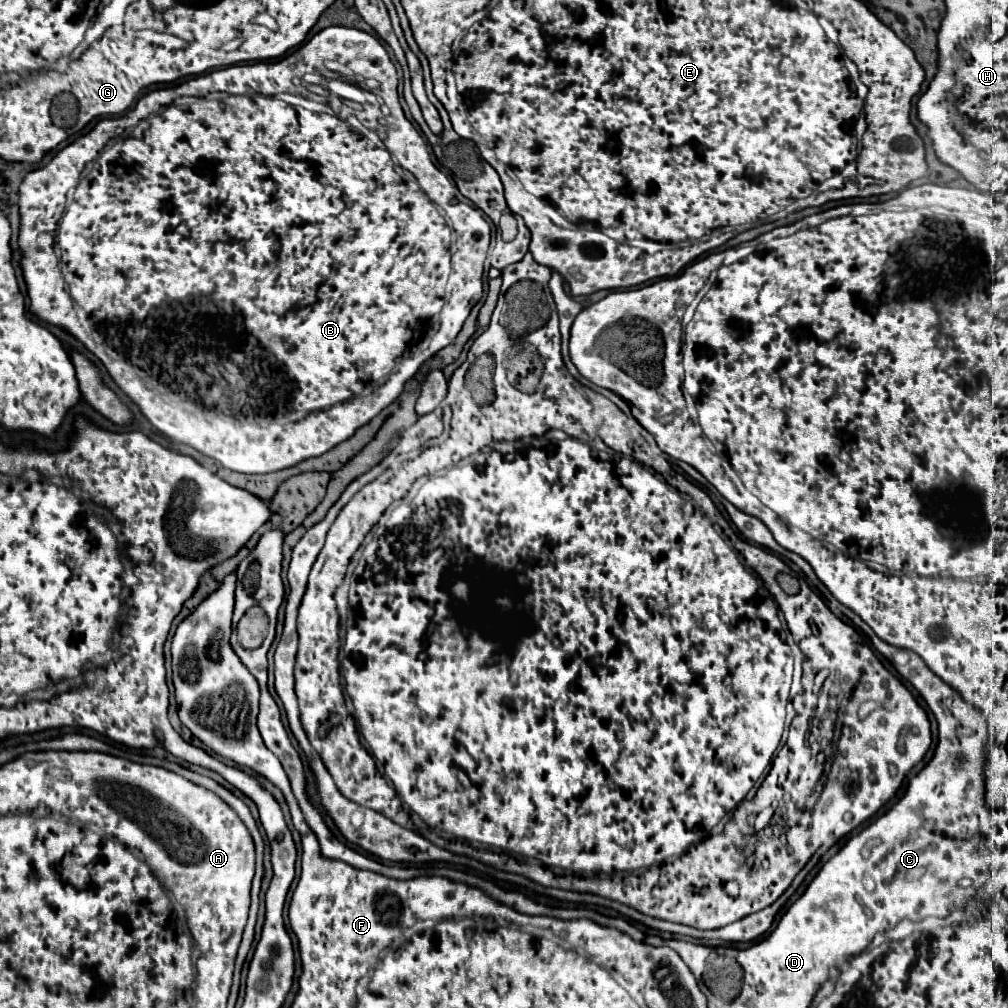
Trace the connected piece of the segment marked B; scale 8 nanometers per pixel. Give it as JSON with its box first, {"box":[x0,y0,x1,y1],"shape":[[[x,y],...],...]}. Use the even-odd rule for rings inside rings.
{"box":[18,27,492,473],"shape":[[[326,27],[320,33],[316,33],[308,43],[298,47],[292,55],[288,55],[288,57],[284,57],[284,59],[280,59],[276,63],[252,63],[252,65],[234,65],[234,67],[226,67],[226,69],[216,69],[212,73],[188,79],[188,81],[184,81],[184,83],[180,83],[176,87],[148,93],[126,115],[100,121],[90,133],[78,137],[74,143],[64,147],[48,165],[44,165],[44,167],[40,167],[36,171],[30,171],[24,177],[22,185],[20,185],[20,239],[18,239],[18,243],[20,243],[20,249],[24,251],[22,269],[24,269],[24,279],[26,279],[26,285],[28,285],[30,313],[38,315],[40,319],[44,319],[44,321],[48,321],[52,325],[58,325],[58,327],[66,329],[76,339],[80,339],[84,343],[84,347],[90,353],[94,353],[104,363],[104,367],[108,369],[112,379],[118,383],[118,387],[140,407],[140,411],[148,417],[148,421],[158,431],[162,431],[170,439],[176,439],[176,441],[180,441],[184,445],[190,445],[190,447],[198,449],[200,453],[220,461],[224,467],[228,467],[232,471],[238,471],[238,473],[272,473],[272,471],[280,471],[280,469],[292,467],[294,463],[300,463],[304,459],[318,457],[318,455],[330,451],[332,447],[336,447],[338,443],[350,439],[356,429],[360,429],[362,425],[370,423],[384,407],[388,407],[402,393],[404,383],[418,372],[418,367],[426,359],[432,357],[430,355],[432,351],[434,353],[440,351],[442,347],[446,347],[458,335],[458,331],[462,329],[462,323],[466,321],[470,309],[484,295],[480,279],[482,279],[482,265],[484,265],[484,259],[486,259],[492,235],[491,226],[489,223],[486,223],[482,212],[476,209],[476,207],[468,205],[468,203],[458,201],[456,185],[432,163],[426,141],[420,137],[420,133],[414,129],[414,125],[404,117],[404,111],[402,111],[402,107],[398,103],[396,87],[398,87],[396,67],[392,65],[386,49],[380,45],[380,41],[376,37],[368,35],[366,31],[354,29],[354,27]],[[346,67],[350,67],[350,71],[354,75],[360,75],[360,77],[364,77],[364,81],[368,81],[368,85],[364,85],[366,89],[350,83],[344,77],[346,75]],[[294,77],[298,77],[296,79],[298,89],[304,87],[306,91],[318,95],[320,99],[294,95],[294,91],[296,91]]]}

